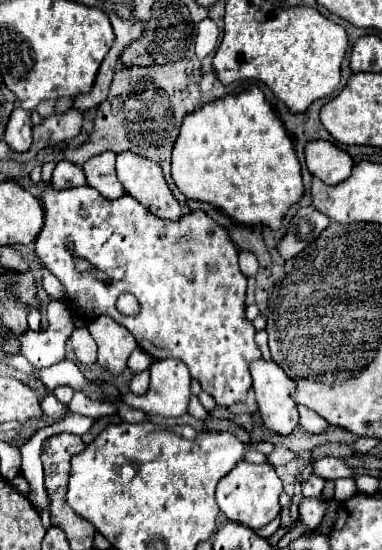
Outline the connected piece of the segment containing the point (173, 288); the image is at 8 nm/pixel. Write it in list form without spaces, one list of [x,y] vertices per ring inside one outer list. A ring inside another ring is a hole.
[[[47,184],[41,190],[39,200],[45,208],[45,226],[35,240],[35,252],[43,266],[63,284],[65,302],[69,302],[73,312],[87,320],[111,316],[115,322],[125,326],[137,338],[139,348],[155,360],[177,358],[185,362],[191,376],[199,380],[201,388],[211,394],[219,406],[231,406],[247,398],[247,392],[251,390],[249,364],[259,360],[261,352],[253,340],[255,326],[245,316],[247,278],[239,270],[237,248],[225,228],[201,210],[185,214],[177,222],[165,222],[155,214],[149,214],[149,210],[129,194],[117,200],[107,200],[91,186],[57,190]],[[65,240],[71,240],[71,248],[67,248]],[[75,256],[89,260],[109,278],[109,282],[105,284],[97,278],[75,278]],[[123,292],[129,292],[139,300],[139,316],[123,316],[115,308],[115,302]]]

